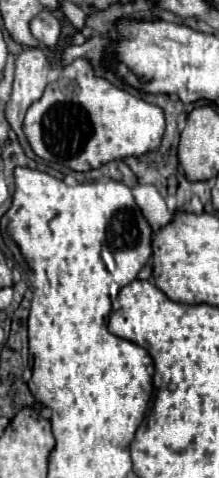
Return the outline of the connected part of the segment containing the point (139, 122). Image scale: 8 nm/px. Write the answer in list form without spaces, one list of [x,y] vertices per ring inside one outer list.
[[[75,59],[73,63],[63,67],[57,81],[49,83],[43,91],[43,97],[35,101],[35,105],[31,105],[23,121],[23,131],[29,139],[31,149],[41,159],[61,163],[65,167],[71,167],[73,171],[91,171],[115,159],[155,151],[165,131],[165,117],[161,107],[151,105],[141,97],[135,97],[129,91],[115,87],[111,81],[103,77],[97,77],[93,73],[93,65],[89,59]]]

